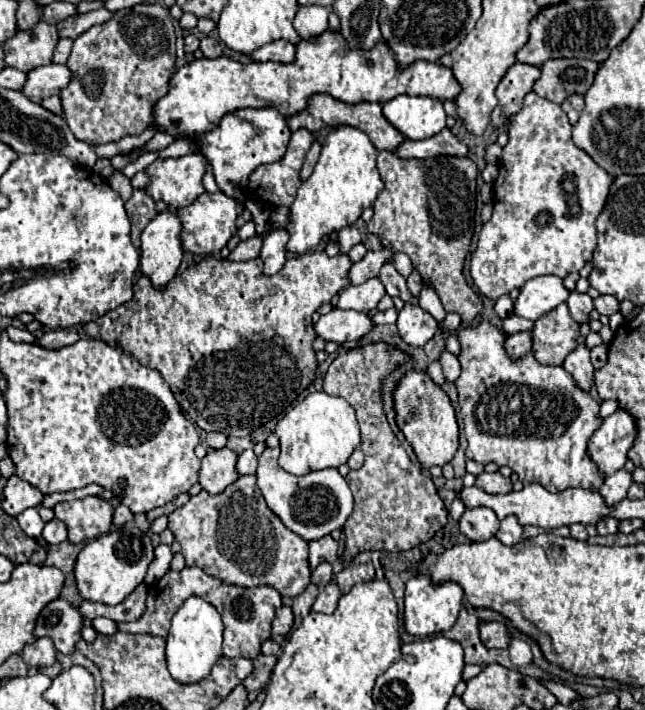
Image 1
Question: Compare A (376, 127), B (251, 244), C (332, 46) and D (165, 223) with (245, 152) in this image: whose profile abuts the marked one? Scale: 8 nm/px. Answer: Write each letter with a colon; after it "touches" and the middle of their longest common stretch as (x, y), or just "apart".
A: touches (288, 125)
B: apart
C: touches (242, 109)
D: apart

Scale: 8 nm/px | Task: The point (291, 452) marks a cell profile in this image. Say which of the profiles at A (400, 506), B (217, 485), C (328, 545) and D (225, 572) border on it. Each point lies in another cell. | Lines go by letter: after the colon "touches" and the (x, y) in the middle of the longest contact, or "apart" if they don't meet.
A: touches (351, 407)
B: apart
C: apart
D: apart

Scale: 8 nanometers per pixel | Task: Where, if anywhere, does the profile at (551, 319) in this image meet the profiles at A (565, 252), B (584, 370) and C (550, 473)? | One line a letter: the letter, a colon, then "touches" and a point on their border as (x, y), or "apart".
A: apart
B: touches (569, 353)
C: touches (544, 363)

